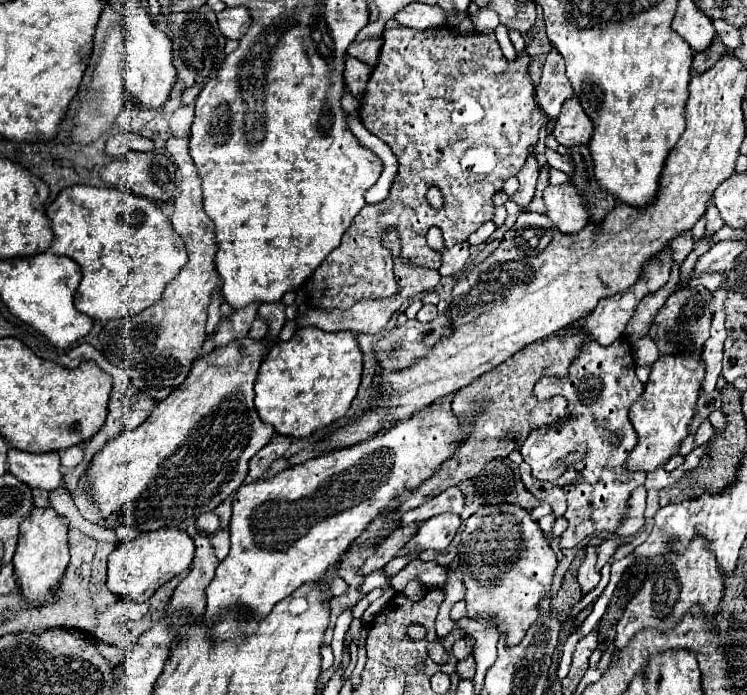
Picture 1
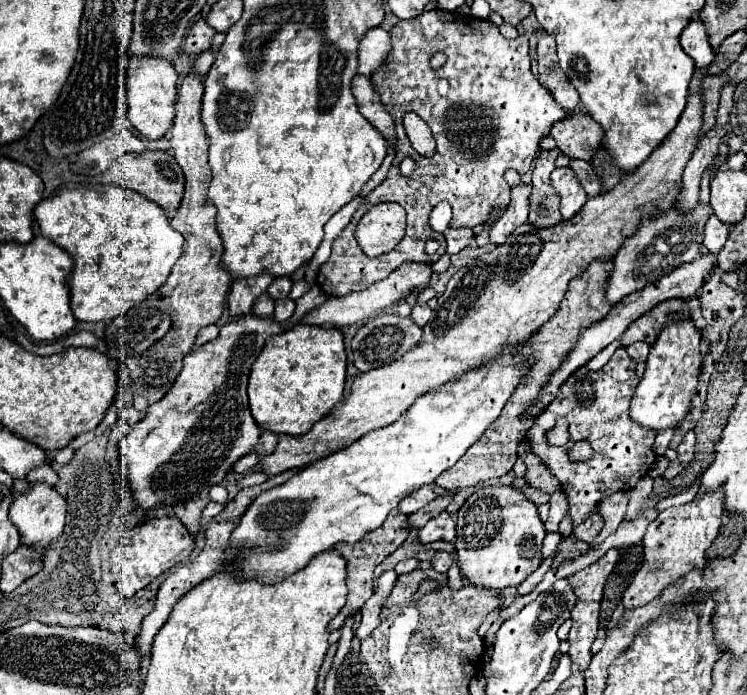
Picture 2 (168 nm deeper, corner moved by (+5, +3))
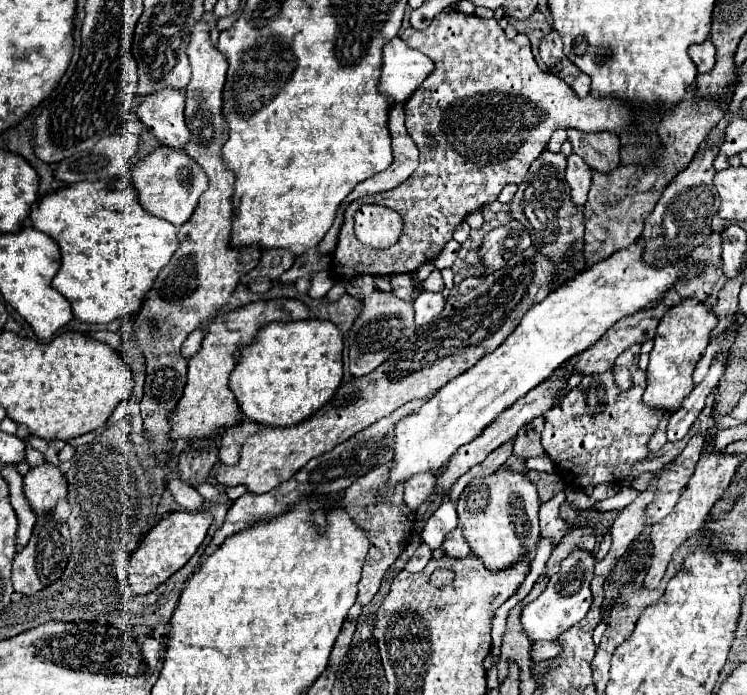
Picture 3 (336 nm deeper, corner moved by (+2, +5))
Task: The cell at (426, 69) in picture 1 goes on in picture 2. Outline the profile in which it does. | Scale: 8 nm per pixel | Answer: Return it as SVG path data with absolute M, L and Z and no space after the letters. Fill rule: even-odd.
M432 9L432 11L422 13L416 19L398 21L392 27L390 37L392 37L392 55L390 55L386 67L382 67L382 71L378 71L374 75L372 85L374 85L376 93L382 97L386 111L396 121L398 153L396 153L396 159L392 161L386 181L380 183L366 197L366 203L362 203L362 207L358 207L358 215L354 215L354 219L344 227L344 231L334 239L330 259L318 269L318 285L330 297L348 295L352 291L362 291L368 285L386 279L402 263L412 263L416 259L420 259L420 263L438 261L446 253L446 239L442 233L436 233L428 225L428 215L434 209L434 205L438 201L448 201L452 205L452 221L450 221L452 229L474 227L474 225L486 223L494 209L502 211L510 203L510 185L502 177L504 171L516 169L518 173L526 173L532 167L536 153L540 151L540 139L550 133L550 129L556 121L562 121L570 115L568 111L562 111L562 107L558 107L554 97L550 97L550 91L546 91L546 87L542 87L542 83L532 75L530 57L528 57L528 37L524 37L524 35L518 35L514 41L510 41L500 35L500 31L494 23L488 23L484 19L476 19L472 15L468 17L468 15L460 15L460 13ZM436 51L444 51L448 55L448 63L442 69L432 71L430 59ZM406 111L414 111L430 125L432 135L438 143L438 153L434 157L430 157L430 159L422 157L410 145L404 125L402 125ZM404 157L412 157L416 163L416 169L412 171L412 175L406 175L406 177L400 175L400 163ZM382 201L392 201L392 203L402 205L408 211L408 227L406 227L406 235L404 235L402 243L398 243L394 251L390 251L388 255L380 255L380 257L370 259L358 247L358 243L354 239L354 229L356 229L356 223L360 221L360 217L366 213L366 209L370 209L372 205L382 203ZM432 237L436 237L440 241L440 249L434 255L428 255L424 251L424 245Z

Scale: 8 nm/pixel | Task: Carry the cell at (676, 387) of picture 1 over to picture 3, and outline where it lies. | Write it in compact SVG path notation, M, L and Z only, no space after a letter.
M685 299L679 305L671 307L669 313L661 319L655 335L655 347L651 351L647 367L647 389L643 393L643 403L649 407L661 407L667 413L673 413L681 407L681 401L693 391L693 369L701 359L705 347L709 345L711 331L717 325L713 311L705 309L697 299Z

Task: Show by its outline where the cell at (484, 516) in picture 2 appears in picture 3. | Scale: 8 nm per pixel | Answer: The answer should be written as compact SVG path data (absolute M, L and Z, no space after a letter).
M499 469L489 477L483 479L473 479L465 491L461 493L457 501L457 515L459 515L459 527L463 531L465 541L471 547L471 553L483 561L485 569L489 571L503 571L513 567L519 559L523 557L533 557L537 543L539 543L539 497L537 497L537 487L521 473L513 473L507 469Z

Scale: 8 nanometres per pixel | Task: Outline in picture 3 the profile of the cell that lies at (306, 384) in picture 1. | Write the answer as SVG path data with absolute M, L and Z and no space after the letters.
M307 319L297 323L271 323L263 329L253 345L241 353L241 361L231 373L231 387L241 411L255 423L267 427L291 427L307 421L337 391L343 377L343 335L331 321Z

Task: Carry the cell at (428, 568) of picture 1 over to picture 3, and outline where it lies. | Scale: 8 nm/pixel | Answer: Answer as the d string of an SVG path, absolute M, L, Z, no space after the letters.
M459 527L445 537L445 541L441 543L441 549L445 551L447 557L453 557L453 559L463 559L463 557L471 555L471 549L469 549L469 545L465 545L465 539L463 539L463 533Z

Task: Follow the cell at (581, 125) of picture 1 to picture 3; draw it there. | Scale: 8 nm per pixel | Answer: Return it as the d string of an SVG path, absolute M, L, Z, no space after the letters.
M567 129L567 139L573 145L573 153L585 159L591 169L609 173L619 165L619 137L615 133L585 133Z

